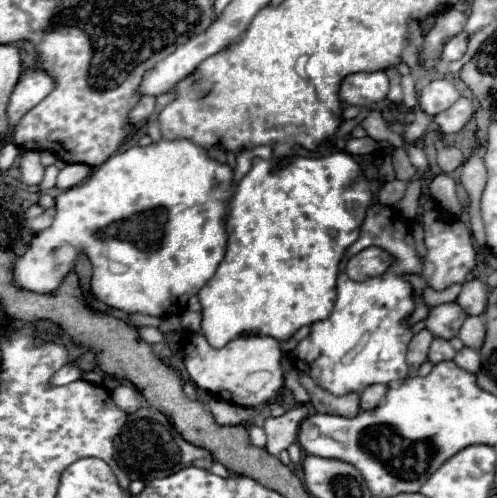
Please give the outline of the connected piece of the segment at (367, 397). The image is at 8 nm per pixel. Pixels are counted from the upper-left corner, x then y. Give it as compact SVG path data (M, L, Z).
M373 384L369 388L365 388L359 396L361 396L361 410L373 410L385 396L387 386L385 384Z

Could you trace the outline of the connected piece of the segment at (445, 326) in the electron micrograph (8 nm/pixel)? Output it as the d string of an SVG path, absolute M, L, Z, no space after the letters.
M449 302L449 304L441 304L429 310L429 316L425 320L425 326L433 332L433 336L441 336L451 340L453 336L457 336L461 324L465 322L465 312L457 302Z

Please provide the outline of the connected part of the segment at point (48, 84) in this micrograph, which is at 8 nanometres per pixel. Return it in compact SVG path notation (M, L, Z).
M29 68L21 74L9 106L7 106L7 116L9 116L9 130L21 120L21 116L31 110L33 106L37 106L51 90L53 90L53 78L41 70L41 68Z

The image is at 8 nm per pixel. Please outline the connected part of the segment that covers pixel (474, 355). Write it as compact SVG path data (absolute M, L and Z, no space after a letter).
M463 348L457 352L457 358L455 358L457 366L467 370L467 372L473 372L477 374L479 368L481 368L481 362L479 362L479 352L477 350L471 350L471 348Z

